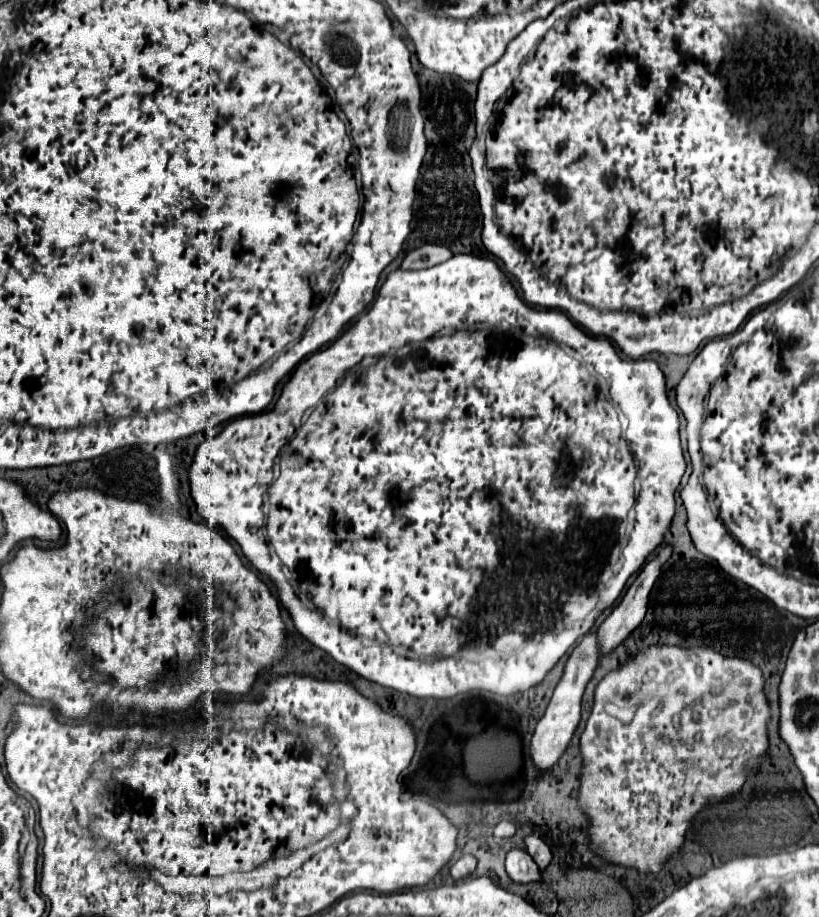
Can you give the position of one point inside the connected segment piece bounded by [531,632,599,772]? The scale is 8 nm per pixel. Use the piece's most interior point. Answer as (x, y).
(552, 734)

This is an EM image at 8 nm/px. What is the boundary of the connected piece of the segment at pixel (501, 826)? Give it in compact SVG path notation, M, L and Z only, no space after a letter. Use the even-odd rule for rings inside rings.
M501 820L497 826L495 826L495 836L497 838L511 838L515 834L515 824L509 822L509 820Z

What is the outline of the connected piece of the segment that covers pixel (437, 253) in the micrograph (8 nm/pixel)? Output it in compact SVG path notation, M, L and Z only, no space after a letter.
M425 244L421 248L411 250L405 258L401 268L405 270L421 270L421 268L431 268L435 264L441 264L445 260L449 260L453 256L453 252L445 246L439 244Z

